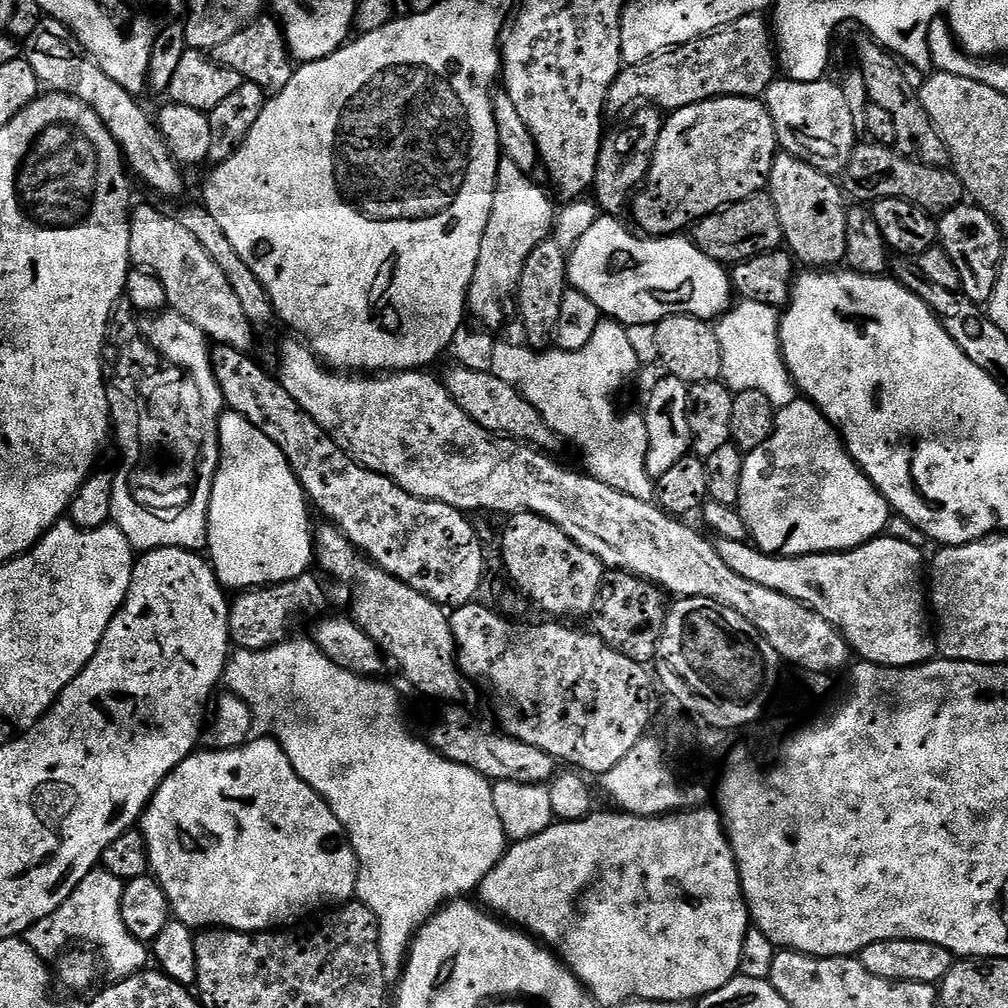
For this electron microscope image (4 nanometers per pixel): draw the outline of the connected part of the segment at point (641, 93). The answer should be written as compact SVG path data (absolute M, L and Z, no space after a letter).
M763 15L743 16L735 20L731 26L721 28L719 32L711 32L709 36L699 36L678 48L670 48L651 56L641 64L632 62L621 67L616 81L608 91L609 97L616 100L622 107L631 109L633 106L655 106L669 113L678 111L698 102L706 102L723 96L763 97L764 91L778 79L778 49L774 43L774 32L764 21Z

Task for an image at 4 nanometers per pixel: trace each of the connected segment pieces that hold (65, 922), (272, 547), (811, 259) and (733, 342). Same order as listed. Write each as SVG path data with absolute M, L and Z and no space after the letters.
M102 866L93 868L86 878L82 878L82 882L78 882L74 894L70 894L70 898L66 898L54 914L46 914L42 922L34 922L34 926L24 931L22 939L45 962L55 961L73 946L91 946L102 959L107 975L109 972L116 982L130 978L135 972L145 971L150 964L149 945L134 938L134 934L126 930L126 922L122 922L124 885L125 881Z
M231 410L225 411L220 417L220 473L214 486L214 494L210 502L210 514L206 517L208 521L208 542L206 545L207 555L210 557L210 563L216 569L216 577L225 589L247 590L249 588L263 588L270 584L281 584L287 580L293 580L299 576L305 575L309 571L308 567L314 564L314 523L308 517L308 508L310 512L310 501L304 494L304 488L300 484L300 479L294 474L286 454L278 445L270 440L258 426L254 426L246 418L239 416L237 412Z
M780 154L772 164L767 191L778 210L787 251L801 265L812 270L832 270L845 263L846 214L849 205L844 204L845 193L833 177L797 156Z
M740 300L735 306L729 307L714 324L718 346L722 350L720 380L733 393L762 390L762 394L770 398L773 408L777 410L790 406L790 402L798 399L796 383L788 373L784 355L780 352L780 318L781 313L777 309L762 302Z

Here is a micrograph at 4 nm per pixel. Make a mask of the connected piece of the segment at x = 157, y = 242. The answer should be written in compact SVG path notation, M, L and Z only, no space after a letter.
M144 204L133 207L130 222L130 261L135 267L157 276L166 286L168 308L189 319L220 346L248 350L254 329L238 302L238 294L226 282L226 274L218 270L218 262L206 254L198 238L182 226L175 215L167 216L156 208Z

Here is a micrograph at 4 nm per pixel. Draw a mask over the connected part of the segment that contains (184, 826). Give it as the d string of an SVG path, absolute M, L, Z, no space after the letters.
M253 738L241 748L216 748L212 752L197 750L169 774L160 784L160 789L152 796L142 817L142 831L148 843L148 867L156 877L162 890L166 890L168 901L172 903L172 915L193 930L213 928L233 928L236 932L266 932L292 926L295 920L311 914L315 908L327 904L339 906L351 901L357 895L356 882L358 865L352 841L344 834L344 827L332 812L332 807L319 796L294 770L282 744L273 738Z

